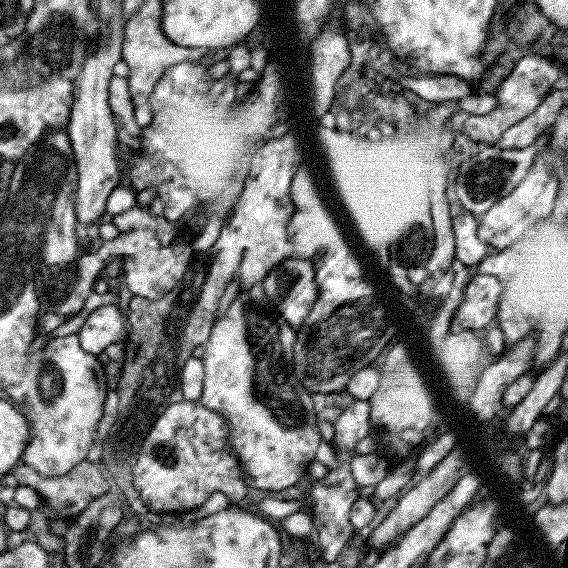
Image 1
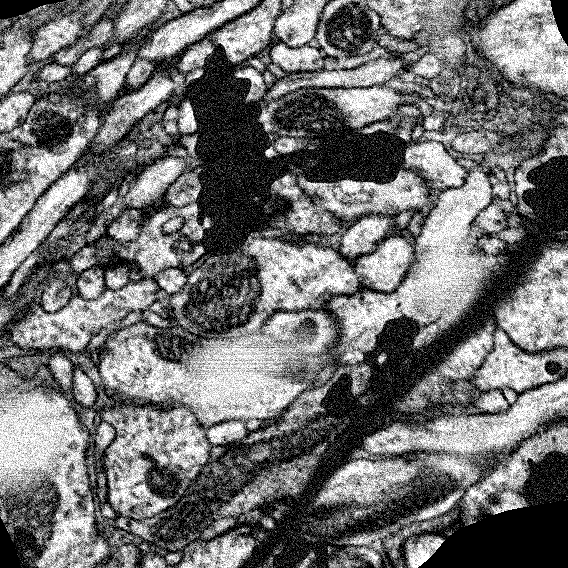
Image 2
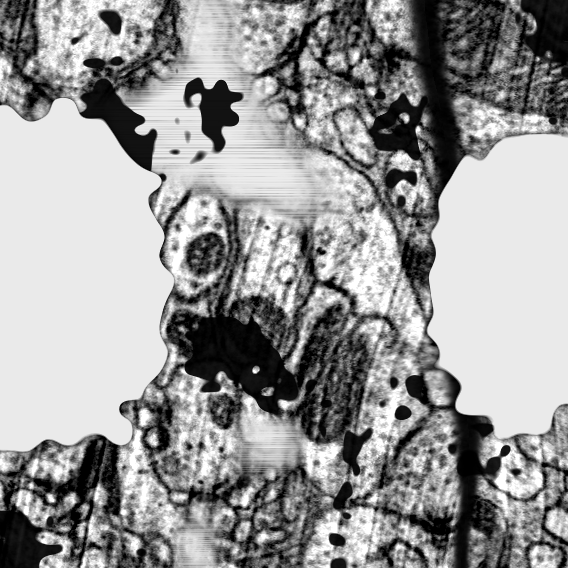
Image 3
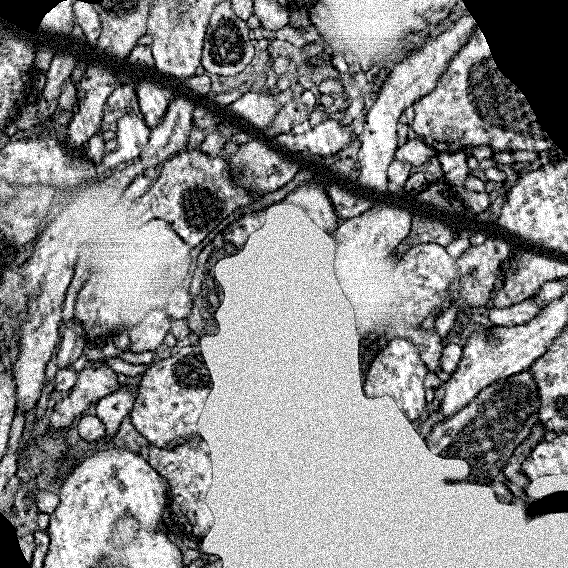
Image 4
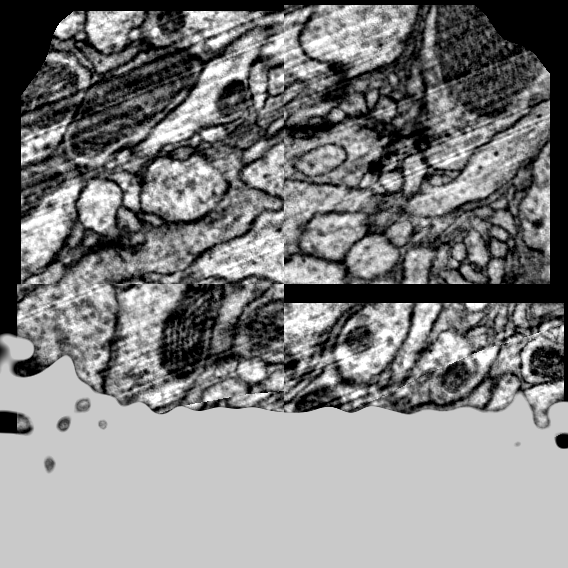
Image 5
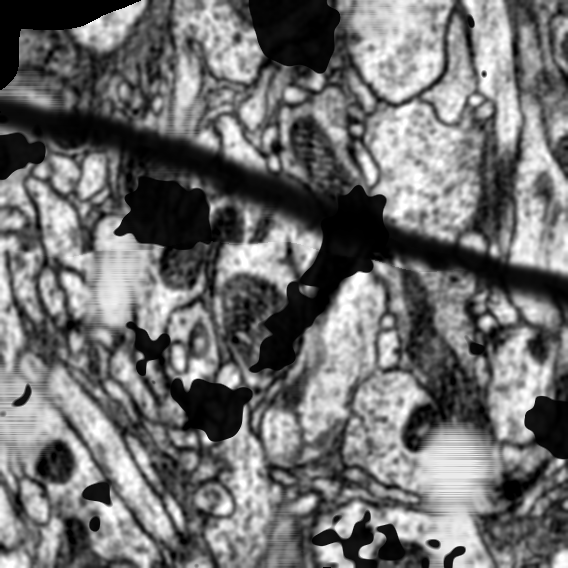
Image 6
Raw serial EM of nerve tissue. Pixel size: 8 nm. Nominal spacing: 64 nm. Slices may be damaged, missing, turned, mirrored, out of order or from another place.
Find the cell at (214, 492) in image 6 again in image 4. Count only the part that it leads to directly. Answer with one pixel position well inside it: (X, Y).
(64, 379)

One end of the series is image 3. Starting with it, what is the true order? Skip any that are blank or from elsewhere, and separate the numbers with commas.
3, 5, 4, 1, 2, 6

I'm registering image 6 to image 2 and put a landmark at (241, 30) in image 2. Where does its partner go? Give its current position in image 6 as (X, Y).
(51, 225)

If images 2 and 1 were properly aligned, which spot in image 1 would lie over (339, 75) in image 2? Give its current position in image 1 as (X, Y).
(443, 201)

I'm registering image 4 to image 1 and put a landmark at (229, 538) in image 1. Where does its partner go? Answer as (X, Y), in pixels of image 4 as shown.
(126, 496)

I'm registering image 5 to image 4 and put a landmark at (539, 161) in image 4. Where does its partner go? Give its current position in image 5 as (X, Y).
(413, 39)

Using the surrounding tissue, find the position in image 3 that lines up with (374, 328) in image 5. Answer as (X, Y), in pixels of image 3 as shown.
(205, 230)

